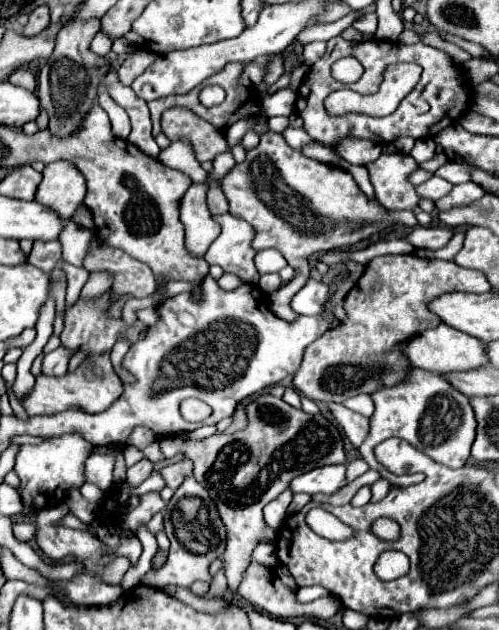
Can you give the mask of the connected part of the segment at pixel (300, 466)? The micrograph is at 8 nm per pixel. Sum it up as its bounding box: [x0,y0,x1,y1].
[160,393,346,591]

